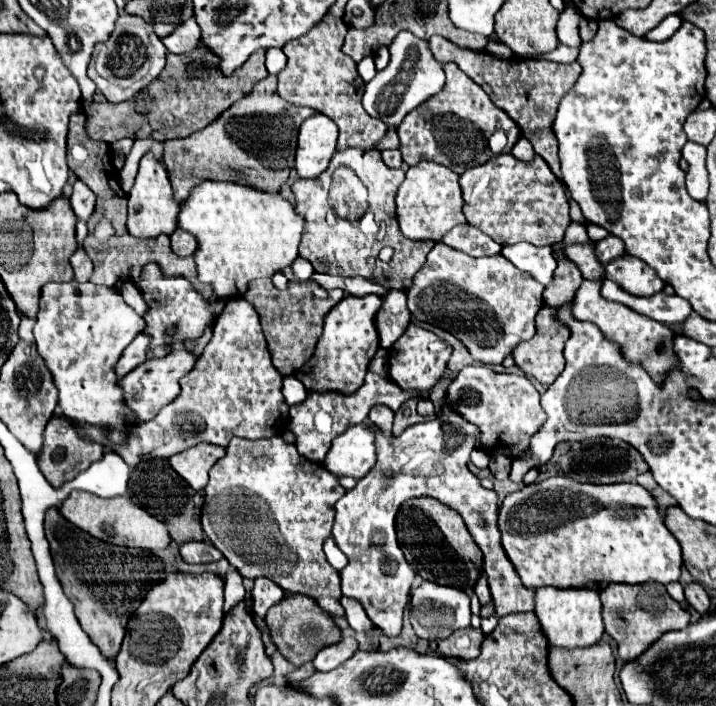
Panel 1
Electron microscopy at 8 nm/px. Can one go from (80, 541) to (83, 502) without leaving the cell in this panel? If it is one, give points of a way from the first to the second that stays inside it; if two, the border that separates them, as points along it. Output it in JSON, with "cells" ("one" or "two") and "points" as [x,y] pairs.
{"cells":"two","points":[[59,509],[60,514],[66,520],[69,520],[74,526],[81,528],[84,532],[91,534],[94,538],[116,546],[135,548]]}

